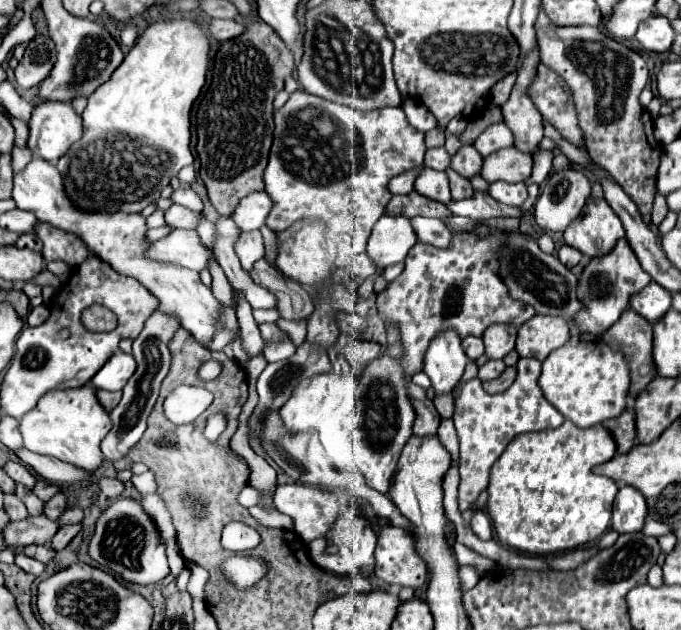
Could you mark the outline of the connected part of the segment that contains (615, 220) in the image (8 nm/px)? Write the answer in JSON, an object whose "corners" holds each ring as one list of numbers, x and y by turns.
{"corners":[[589,199,583,215,573,221,565,233,565,243,587,257,601,257,611,253,615,243,625,237,625,229,617,213,605,199]]}

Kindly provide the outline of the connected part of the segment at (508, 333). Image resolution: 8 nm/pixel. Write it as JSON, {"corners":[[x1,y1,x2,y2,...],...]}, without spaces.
{"corners":[[507,323,491,325,483,333,485,355,489,359,503,359,509,351,515,349,515,339,517,339,517,327]]}

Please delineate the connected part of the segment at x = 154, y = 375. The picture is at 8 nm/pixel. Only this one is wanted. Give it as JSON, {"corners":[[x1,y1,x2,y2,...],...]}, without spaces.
{"corners":[[155,311,143,331,139,333,139,337,133,341,133,357,137,361,137,369,135,375,129,379,129,383,123,389,123,399,121,403,109,413,111,421,113,421,113,429,107,433,107,437,101,443,101,451,109,461,117,461,121,459,145,433,147,429,147,417,159,397,159,389,161,389,161,381,165,379,169,365,171,365,171,351,169,351,169,343,175,335,175,331,179,329,179,321,177,317,165,313,165,311]]}

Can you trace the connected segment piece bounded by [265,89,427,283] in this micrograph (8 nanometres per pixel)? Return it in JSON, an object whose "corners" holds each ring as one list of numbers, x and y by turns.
{"corners":[[297,89,295,93,291,93,289,101,275,111,273,147,269,155,269,165,265,169,265,191,269,193,273,207,265,223,273,231,283,231,303,217,323,219,326,235,331,238,327,239,331,261,329,271,332,272,332,281,339,283,341,278,348,278,345,269,351,265,351,261,359,253,365,253,371,229,393,197,387,187,391,177,421,165,425,151,425,135,407,121,401,107,385,107,379,111,363,113]]}

